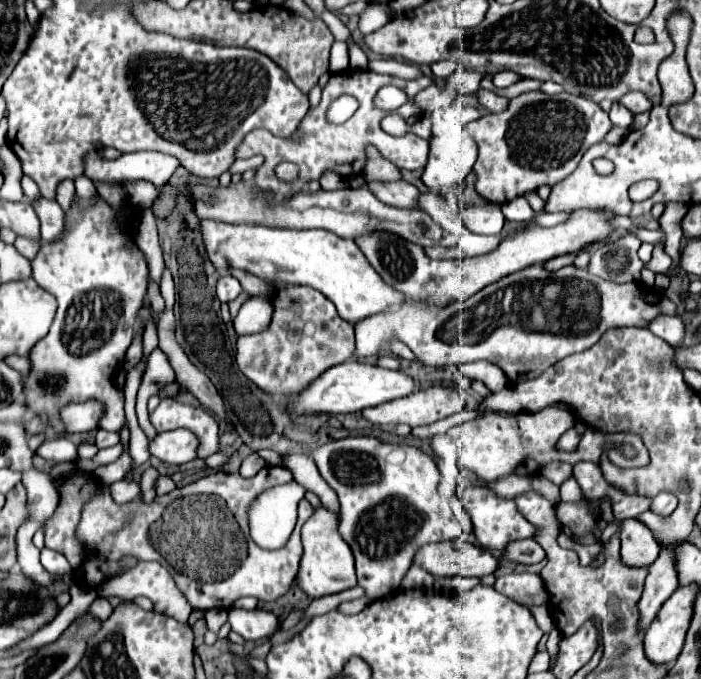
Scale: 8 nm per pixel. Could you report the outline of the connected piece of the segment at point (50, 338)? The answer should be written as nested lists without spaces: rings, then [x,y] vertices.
[[[75,199],[65,215],[71,231],[59,243],[43,245],[31,261],[33,279],[57,299],[59,309],[47,337],[29,351],[31,369],[23,375],[25,407],[29,415],[43,417],[53,435],[65,433],[61,409],[79,401],[97,399],[103,405],[99,429],[121,431],[125,423],[115,373],[133,341],[133,321],[147,293],[149,271],[137,245],[127,245],[133,231],[119,231],[113,215],[113,209],[103,199],[85,211],[77,207]]]

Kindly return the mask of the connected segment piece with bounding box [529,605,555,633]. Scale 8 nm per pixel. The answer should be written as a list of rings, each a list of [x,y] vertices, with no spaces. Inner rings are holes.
[[[531,605],[531,607],[529,607],[529,611],[533,613],[533,617],[535,617],[537,625],[543,629],[543,633],[549,633],[549,631],[555,627],[555,623],[553,623],[553,619],[551,619],[551,615],[549,615],[547,605],[541,605],[541,607]]]

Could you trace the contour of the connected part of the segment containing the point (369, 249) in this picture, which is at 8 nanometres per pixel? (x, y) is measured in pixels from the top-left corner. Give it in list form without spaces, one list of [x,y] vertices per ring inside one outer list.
[[[573,211],[571,219],[557,227],[529,227],[519,231],[513,237],[507,237],[493,253],[481,255],[481,257],[465,257],[455,261],[435,261],[429,259],[425,249],[405,241],[403,237],[389,233],[389,231],[371,231],[361,237],[355,237],[353,241],[361,249],[361,253],[367,257],[371,267],[381,275],[381,279],[391,285],[393,289],[407,295],[409,301],[425,301],[431,299],[435,305],[445,307],[449,301],[463,301],[465,297],[471,297],[485,285],[515,273],[517,269],[523,269],[527,265],[545,263],[551,257],[571,253],[581,249],[585,243],[591,243],[595,239],[603,239],[609,233],[613,233],[613,227],[609,225],[611,213],[607,211]]]

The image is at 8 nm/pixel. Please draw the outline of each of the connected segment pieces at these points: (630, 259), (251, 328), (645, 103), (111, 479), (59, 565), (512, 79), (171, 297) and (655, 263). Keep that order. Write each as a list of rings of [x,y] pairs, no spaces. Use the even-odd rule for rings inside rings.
[[[627,235],[619,241],[607,243],[605,247],[591,253],[589,273],[615,281],[615,283],[639,283],[643,263],[637,255],[641,241],[635,235]]]
[[[251,297],[251,299],[247,299],[241,305],[239,315],[233,321],[237,335],[259,333],[261,329],[265,329],[269,325],[271,311],[273,309],[269,307],[269,299],[265,299],[265,297]]]
[[[625,93],[621,99],[619,99],[621,105],[625,105],[627,109],[645,109],[645,111],[651,111],[653,103],[649,101],[649,97],[645,93]]]
[[[125,451],[115,463],[109,463],[109,465],[105,465],[105,467],[99,467],[99,469],[95,469],[93,473],[95,473],[105,485],[111,485],[111,483],[115,483],[115,481],[121,481],[121,479],[125,477],[125,473],[129,471],[129,467],[131,467],[131,457],[129,457],[129,453]]]
[[[41,549],[41,565],[49,573],[69,573],[71,571],[65,557],[61,557],[61,553],[57,553],[53,549]]]
[[[505,71],[505,73],[497,73],[497,75],[493,75],[493,85],[497,87],[497,89],[503,89],[503,87],[509,87],[511,83],[517,83],[521,77],[517,77],[517,73],[509,73],[509,71]]]
[[[169,271],[163,273],[159,287],[161,287],[161,295],[163,295],[163,299],[165,299],[165,305],[173,305],[173,303],[175,303],[175,289],[173,289],[171,273],[169,273]]]
[[[655,247],[655,249],[653,249],[653,257],[651,257],[651,261],[649,261],[645,267],[647,267],[647,269],[651,269],[653,273],[665,273],[668,271],[671,264],[671,257],[669,257],[669,255],[665,255],[665,251],[663,251],[663,249]]]

